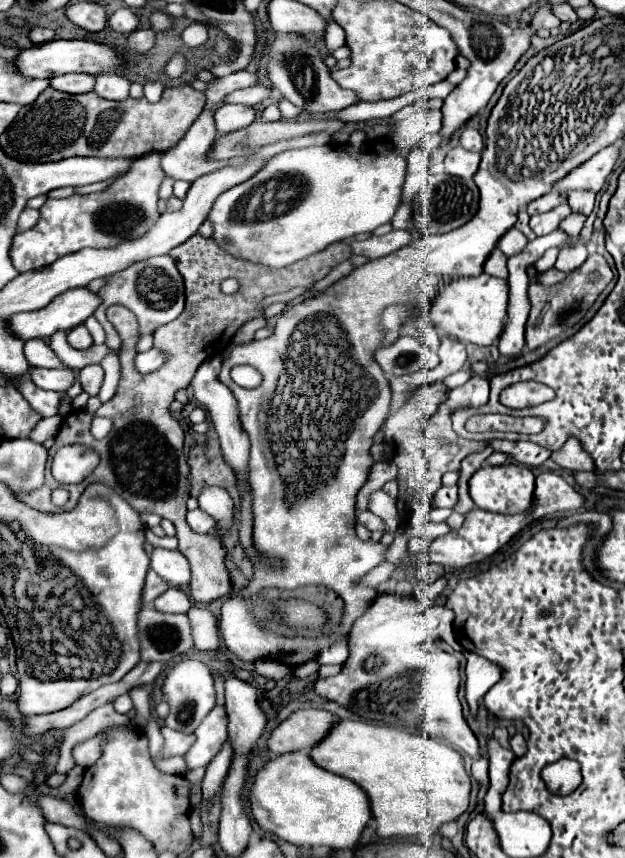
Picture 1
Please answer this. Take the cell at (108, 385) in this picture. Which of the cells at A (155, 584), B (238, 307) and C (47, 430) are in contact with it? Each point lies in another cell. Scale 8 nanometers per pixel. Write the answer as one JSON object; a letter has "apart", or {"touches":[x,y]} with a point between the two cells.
{"A":"apart","B":{"touches":[119,380]},"C":"apart"}

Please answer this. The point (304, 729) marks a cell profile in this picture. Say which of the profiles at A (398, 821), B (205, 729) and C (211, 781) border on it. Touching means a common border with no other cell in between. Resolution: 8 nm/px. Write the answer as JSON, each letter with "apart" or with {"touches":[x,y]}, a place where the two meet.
{"A":{"touches":[324,737]},"B":"apart","C":"apart"}

